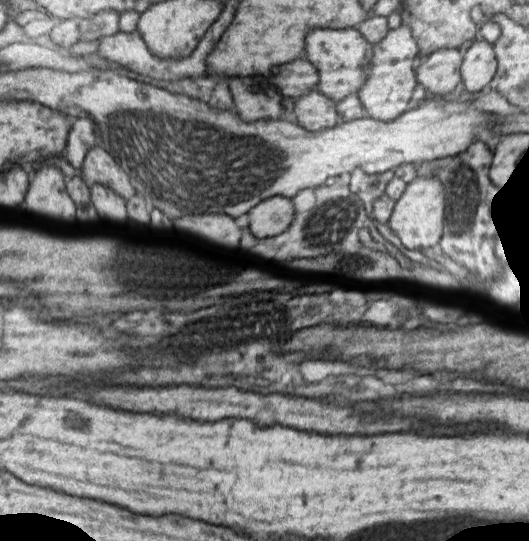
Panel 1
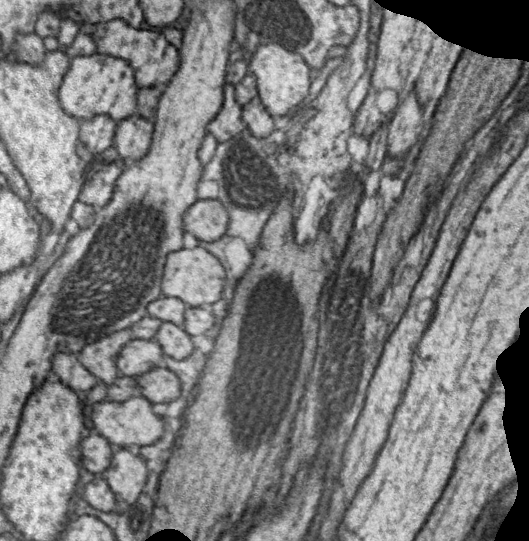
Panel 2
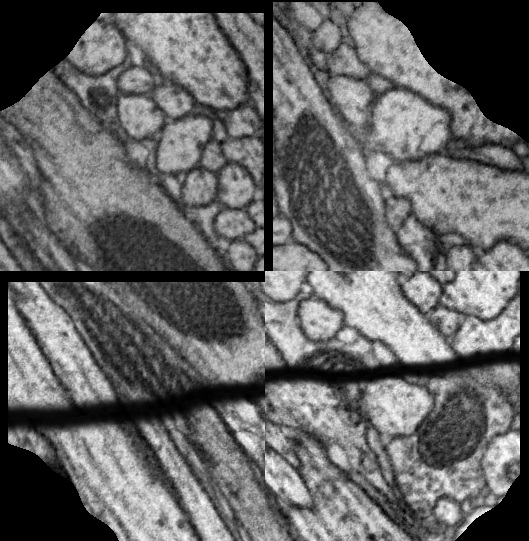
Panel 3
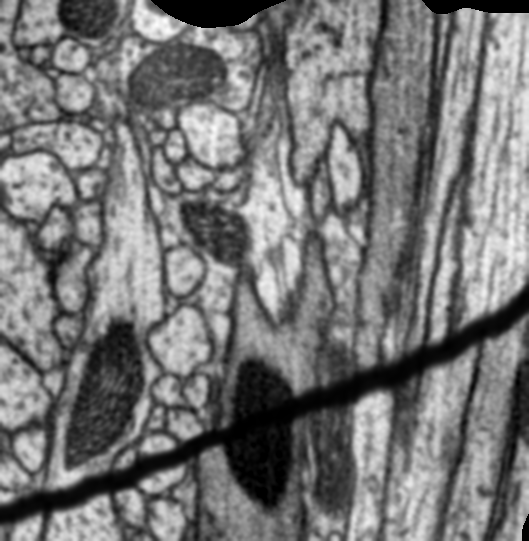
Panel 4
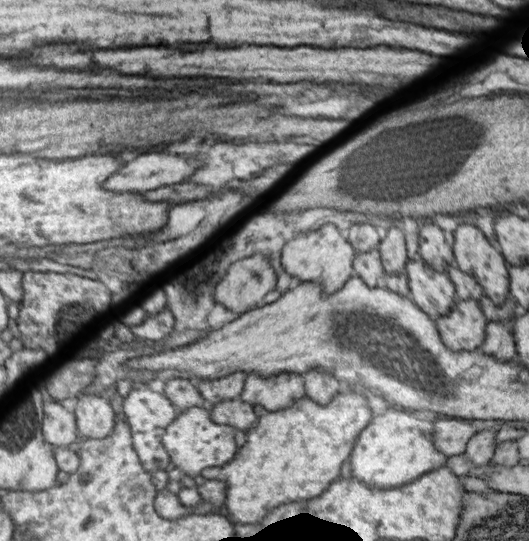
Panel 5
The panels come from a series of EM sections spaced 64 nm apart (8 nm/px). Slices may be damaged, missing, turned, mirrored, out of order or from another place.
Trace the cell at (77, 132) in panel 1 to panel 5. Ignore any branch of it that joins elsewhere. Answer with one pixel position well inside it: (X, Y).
(499, 341)

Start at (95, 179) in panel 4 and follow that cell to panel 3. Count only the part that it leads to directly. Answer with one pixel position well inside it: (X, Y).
(445, 318)

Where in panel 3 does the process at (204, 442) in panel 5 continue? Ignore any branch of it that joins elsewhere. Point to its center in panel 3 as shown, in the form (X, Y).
(486, 278)

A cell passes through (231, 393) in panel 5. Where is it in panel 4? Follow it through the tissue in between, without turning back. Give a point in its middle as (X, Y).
(88, 227)

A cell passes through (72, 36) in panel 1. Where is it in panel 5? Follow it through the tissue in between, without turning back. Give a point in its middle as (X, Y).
(506, 453)

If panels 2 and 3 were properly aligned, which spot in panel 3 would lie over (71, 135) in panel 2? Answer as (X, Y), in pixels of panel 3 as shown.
(473, 233)

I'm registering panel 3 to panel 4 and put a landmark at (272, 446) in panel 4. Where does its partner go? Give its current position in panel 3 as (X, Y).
(115, 256)

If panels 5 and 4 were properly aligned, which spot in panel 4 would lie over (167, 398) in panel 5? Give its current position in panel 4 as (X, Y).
(90, 165)

